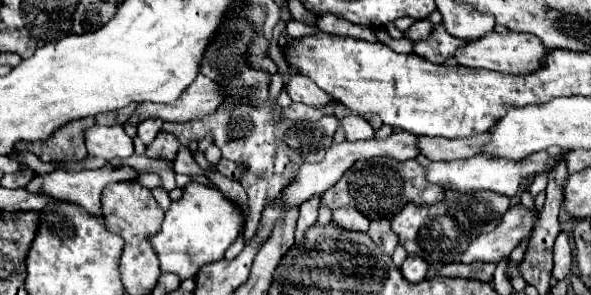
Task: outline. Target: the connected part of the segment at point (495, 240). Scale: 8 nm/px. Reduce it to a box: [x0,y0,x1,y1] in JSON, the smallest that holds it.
[459,206,533,262]

